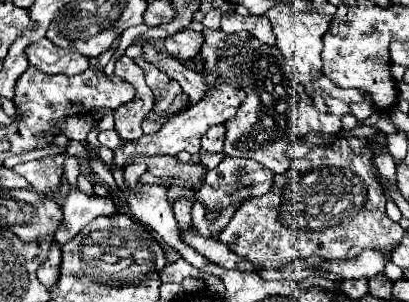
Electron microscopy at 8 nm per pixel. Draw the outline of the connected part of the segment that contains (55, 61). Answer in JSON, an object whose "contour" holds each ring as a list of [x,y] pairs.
{"contour":[[[46,37],[26,47],[26,57],[32,67],[38,67],[48,75],[58,75],[58,73],[78,75],[80,71],[86,71],[86,67],[90,67],[88,57],[56,47]]]}

